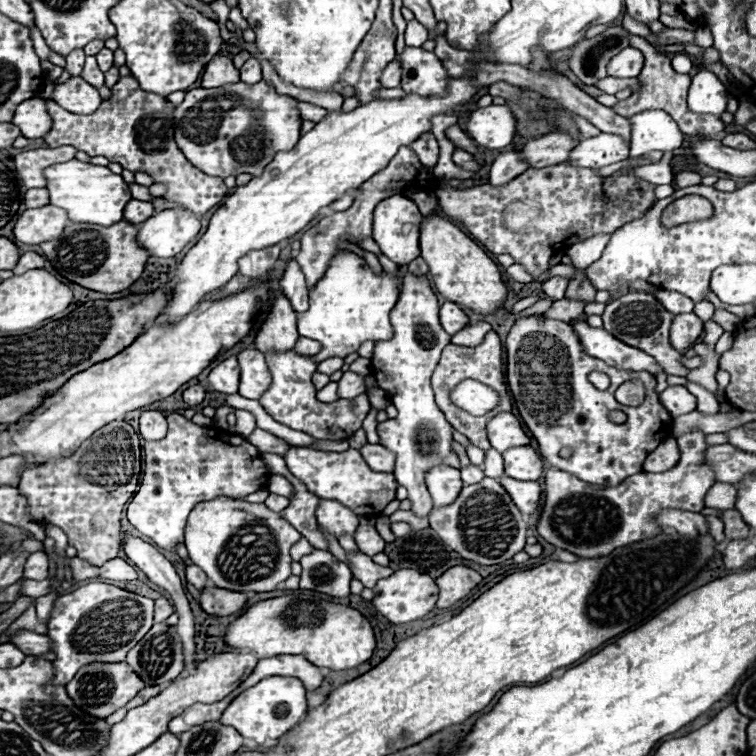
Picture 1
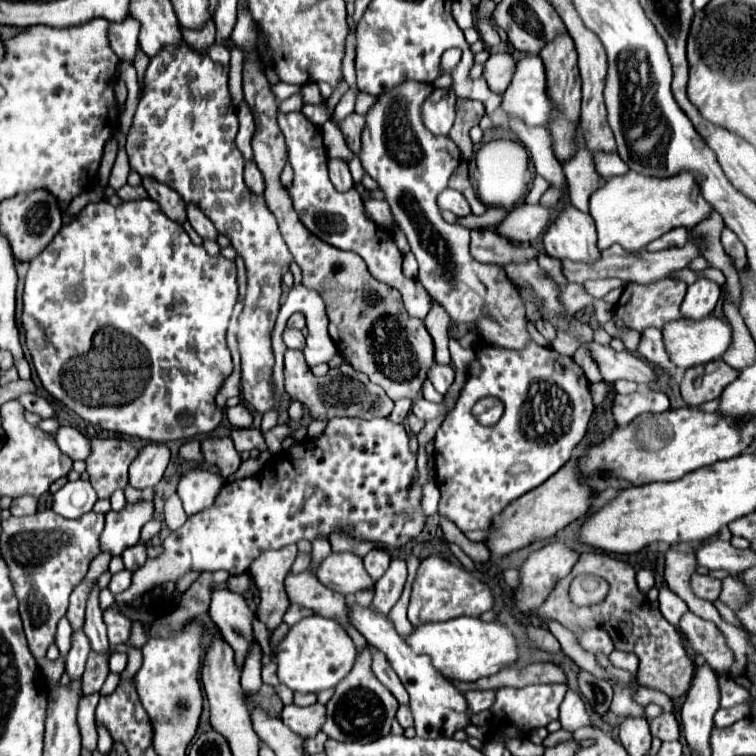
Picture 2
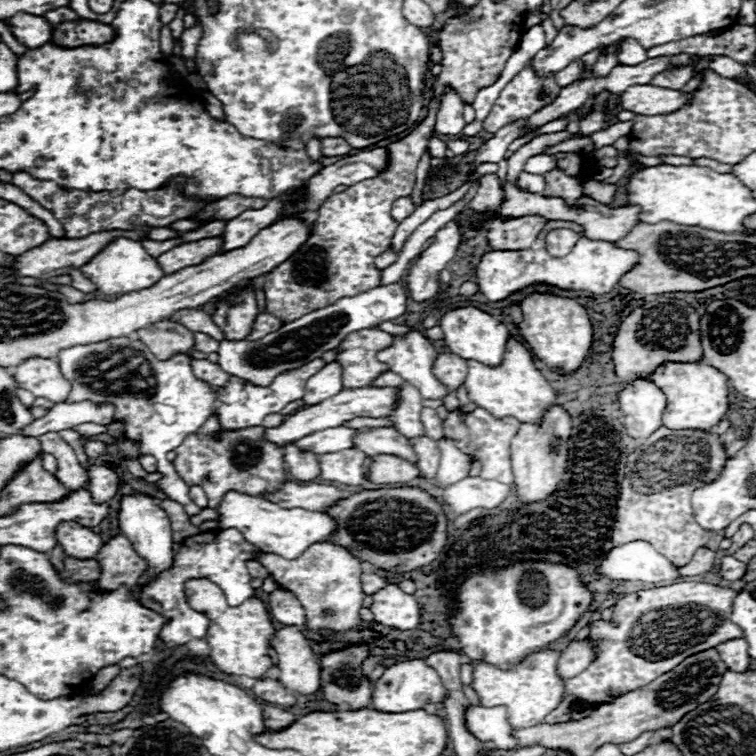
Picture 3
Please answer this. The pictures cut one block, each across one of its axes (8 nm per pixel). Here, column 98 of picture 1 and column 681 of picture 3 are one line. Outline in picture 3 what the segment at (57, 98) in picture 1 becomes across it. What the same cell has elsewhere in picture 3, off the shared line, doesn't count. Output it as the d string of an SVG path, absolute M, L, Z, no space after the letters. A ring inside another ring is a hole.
M636 84L628 88L620 98L620 110L630 110L642 116L656 116L674 112L688 102L690 94L680 94L670 88L656 88L650 84Z

